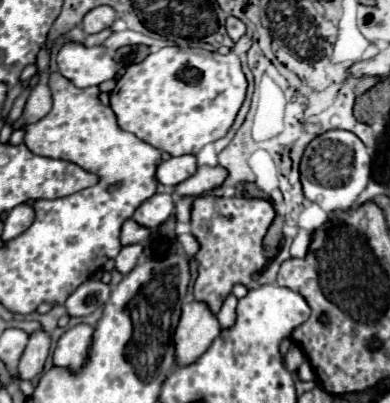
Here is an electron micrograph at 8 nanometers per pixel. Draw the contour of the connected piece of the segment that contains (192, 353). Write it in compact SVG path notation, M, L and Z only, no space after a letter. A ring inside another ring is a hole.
M184 303L182 317L174 333L174 357L178 365L190 365L206 353L206 347L222 333L218 319L204 303Z

